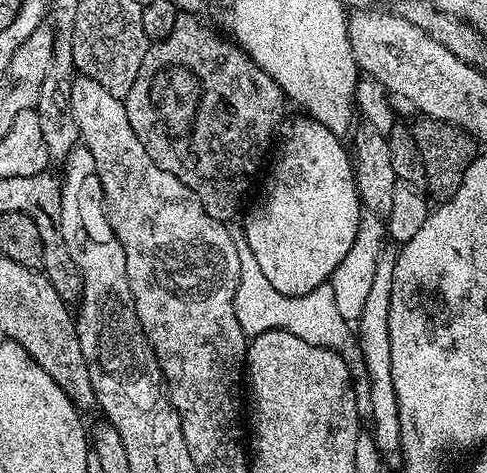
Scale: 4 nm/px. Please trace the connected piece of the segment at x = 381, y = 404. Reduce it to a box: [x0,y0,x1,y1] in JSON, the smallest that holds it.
[358,254,400,454]

